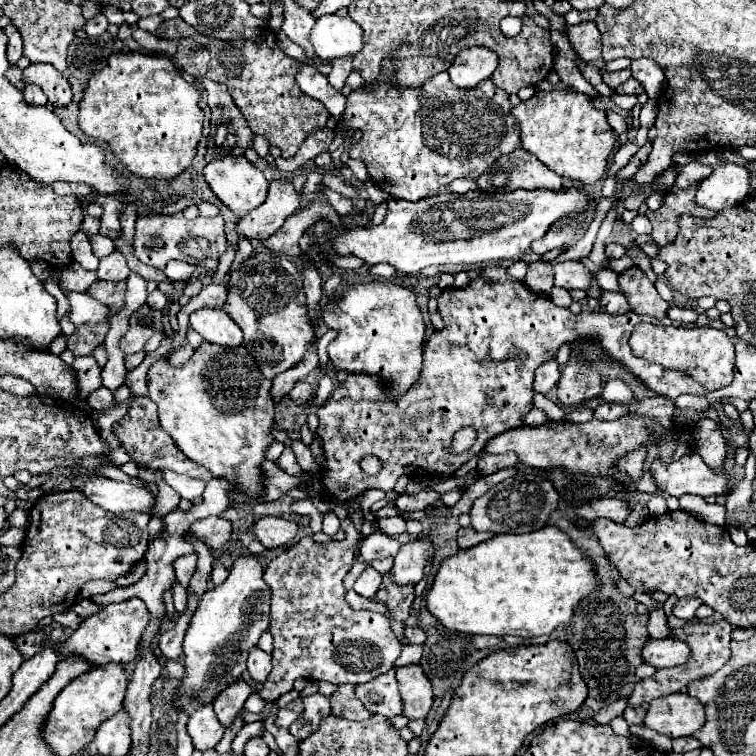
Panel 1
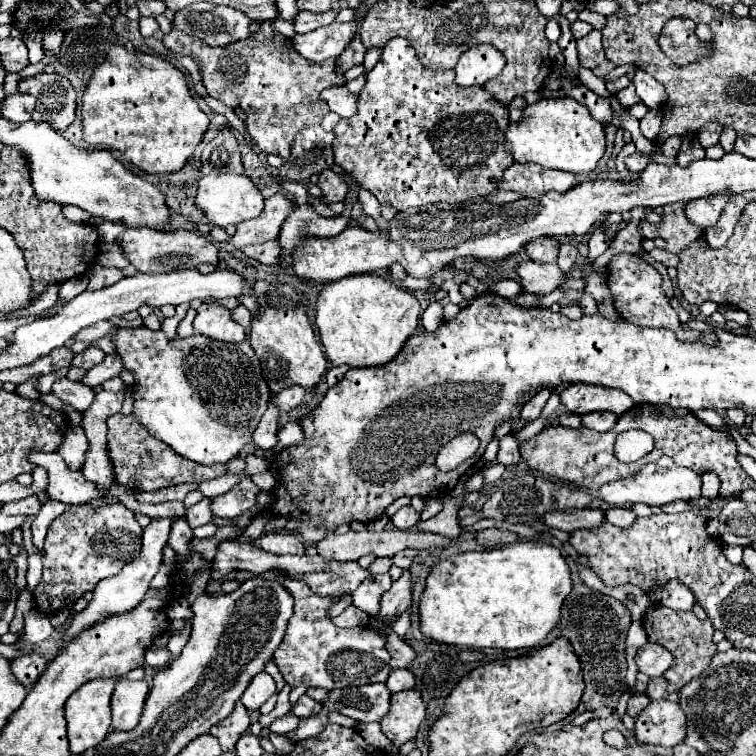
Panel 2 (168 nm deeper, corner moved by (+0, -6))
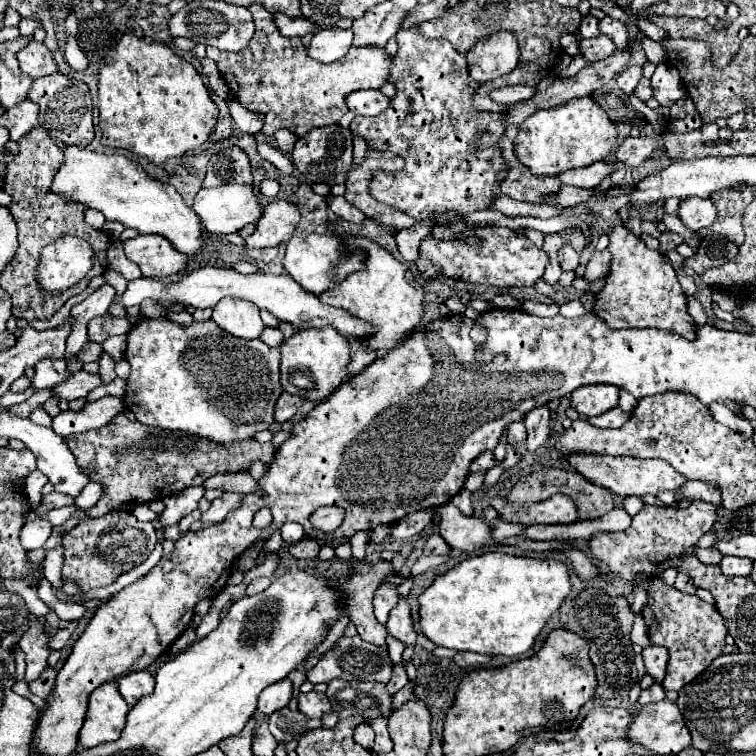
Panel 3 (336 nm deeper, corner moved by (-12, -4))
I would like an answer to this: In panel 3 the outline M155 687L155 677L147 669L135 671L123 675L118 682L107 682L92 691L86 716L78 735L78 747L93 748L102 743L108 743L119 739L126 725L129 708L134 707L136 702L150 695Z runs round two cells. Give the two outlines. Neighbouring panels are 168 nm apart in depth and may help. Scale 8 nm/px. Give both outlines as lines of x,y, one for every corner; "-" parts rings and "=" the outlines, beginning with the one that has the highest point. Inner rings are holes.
147,669
135,671
135,673
120,677
117,687
125,703
128,704
128,708
131,708
139,699
152,693
155,687
155,677
=
107,682
94,689
90,695
86,716
78,735
78,747
93,748
102,743
118,740
126,725
128,711
128,704
118,692
117,682

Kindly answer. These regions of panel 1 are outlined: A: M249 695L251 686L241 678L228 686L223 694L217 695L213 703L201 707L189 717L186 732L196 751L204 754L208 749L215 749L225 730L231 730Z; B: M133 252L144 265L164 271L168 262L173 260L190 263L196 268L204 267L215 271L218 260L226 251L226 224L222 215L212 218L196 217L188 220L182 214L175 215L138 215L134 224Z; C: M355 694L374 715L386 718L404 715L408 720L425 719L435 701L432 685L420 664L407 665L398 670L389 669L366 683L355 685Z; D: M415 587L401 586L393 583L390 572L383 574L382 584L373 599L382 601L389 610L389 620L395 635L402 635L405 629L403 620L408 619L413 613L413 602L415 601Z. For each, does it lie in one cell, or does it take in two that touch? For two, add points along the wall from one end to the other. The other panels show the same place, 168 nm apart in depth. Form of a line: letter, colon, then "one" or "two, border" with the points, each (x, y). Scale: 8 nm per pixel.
A: two, border (211, 704), (216, 720), (225, 729)
B: one
C: two, border (396, 670), (394, 676), (402, 703), (401, 714)
D: one

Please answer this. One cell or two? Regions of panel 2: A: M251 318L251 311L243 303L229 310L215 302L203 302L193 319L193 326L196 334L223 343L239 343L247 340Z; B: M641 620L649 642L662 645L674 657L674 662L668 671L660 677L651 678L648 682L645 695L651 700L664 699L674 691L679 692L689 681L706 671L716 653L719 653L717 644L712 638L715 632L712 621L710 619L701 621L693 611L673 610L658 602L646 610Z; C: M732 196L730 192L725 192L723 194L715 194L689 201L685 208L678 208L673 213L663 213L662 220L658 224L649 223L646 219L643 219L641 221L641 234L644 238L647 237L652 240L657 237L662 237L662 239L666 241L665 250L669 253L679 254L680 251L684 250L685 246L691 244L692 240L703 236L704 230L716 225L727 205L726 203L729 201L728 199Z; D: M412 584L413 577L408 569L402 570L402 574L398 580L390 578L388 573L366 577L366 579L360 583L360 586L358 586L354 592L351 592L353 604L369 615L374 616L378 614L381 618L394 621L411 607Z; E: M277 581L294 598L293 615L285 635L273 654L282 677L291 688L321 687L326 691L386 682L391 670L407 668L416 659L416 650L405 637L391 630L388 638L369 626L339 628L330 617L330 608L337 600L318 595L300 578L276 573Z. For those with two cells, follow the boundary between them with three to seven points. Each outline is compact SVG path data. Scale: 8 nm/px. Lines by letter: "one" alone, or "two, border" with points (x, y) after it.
A: two, border (230, 310), (230, 317), (246, 330)
B: one
C: two, border (685, 208), (684, 214), (694, 224), (705, 229)
D: two, border (393, 580), (381, 595), (378, 613)
E: two, border (387, 638), (385, 640), (385, 648), (390, 656), (388, 664), (392, 669)

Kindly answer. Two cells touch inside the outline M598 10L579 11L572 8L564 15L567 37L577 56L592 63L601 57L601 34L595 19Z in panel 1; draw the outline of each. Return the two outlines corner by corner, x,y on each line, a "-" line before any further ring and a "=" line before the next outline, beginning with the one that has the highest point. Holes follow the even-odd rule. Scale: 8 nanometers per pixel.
572,8
570,12
564,15
567,26
576,26
579,23
595,21
598,10
579,11
=
595,21
567,26
567,37
577,56
592,63
601,57
601,34

